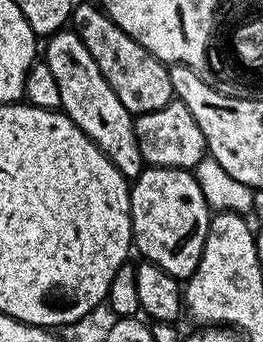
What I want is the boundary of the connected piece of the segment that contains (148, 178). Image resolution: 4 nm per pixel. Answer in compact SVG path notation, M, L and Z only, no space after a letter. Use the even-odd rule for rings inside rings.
M60 28L52 36L53 38L48 42L46 61L50 72L54 72L54 80L58 80L58 92L63 113L67 114L69 120L129 179L135 180L143 170L146 171L137 182L134 182L128 195L132 213L132 241L135 253L140 253L139 257L143 261L153 262L155 266L162 268L177 280L191 278L202 260L208 226L213 220L206 196L202 196L202 188L198 188L195 173L191 169L178 166L148 166L146 169L144 157L138 148L133 111L124 107L122 100L118 100L117 87L111 86L106 80L104 71L98 68L96 55L90 52L90 48L82 41L75 29Z

